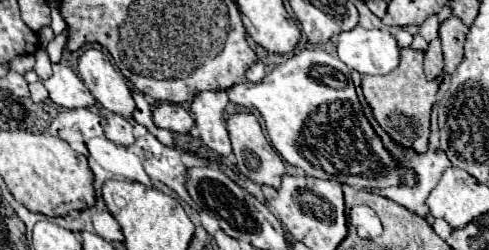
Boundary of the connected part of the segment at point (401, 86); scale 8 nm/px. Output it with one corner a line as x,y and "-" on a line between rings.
407,47
407,49
401,51
401,63
399,63
399,67
393,69
389,75
381,75
381,77
365,75
363,77
363,93
365,93
365,99
369,101
369,105
373,107
375,119
393,137
393,141
401,143
403,147
413,147
415,151
425,151
425,147
427,147
427,139
429,139
429,115
431,115
431,107
433,107
433,103
437,99
439,85
443,81
443,77
435,79
435,81
427,81
423,69
421,69
421,61
423,61
423,53
413,51
411,47

